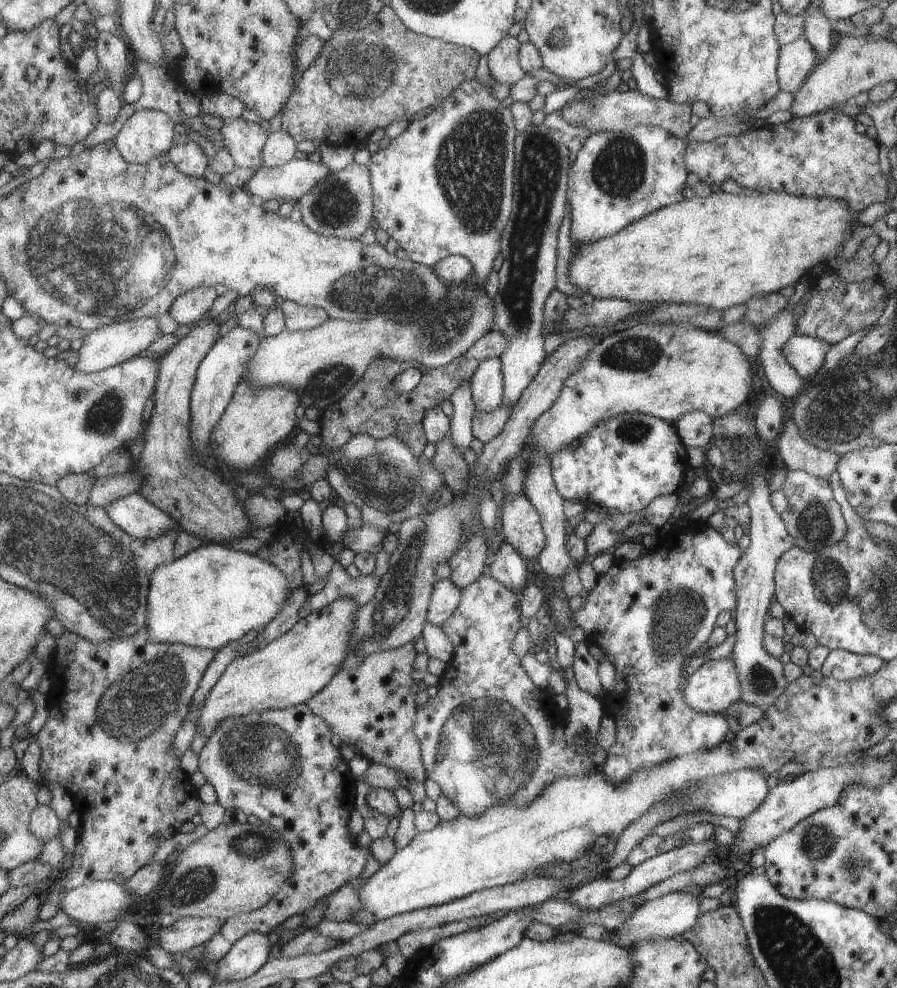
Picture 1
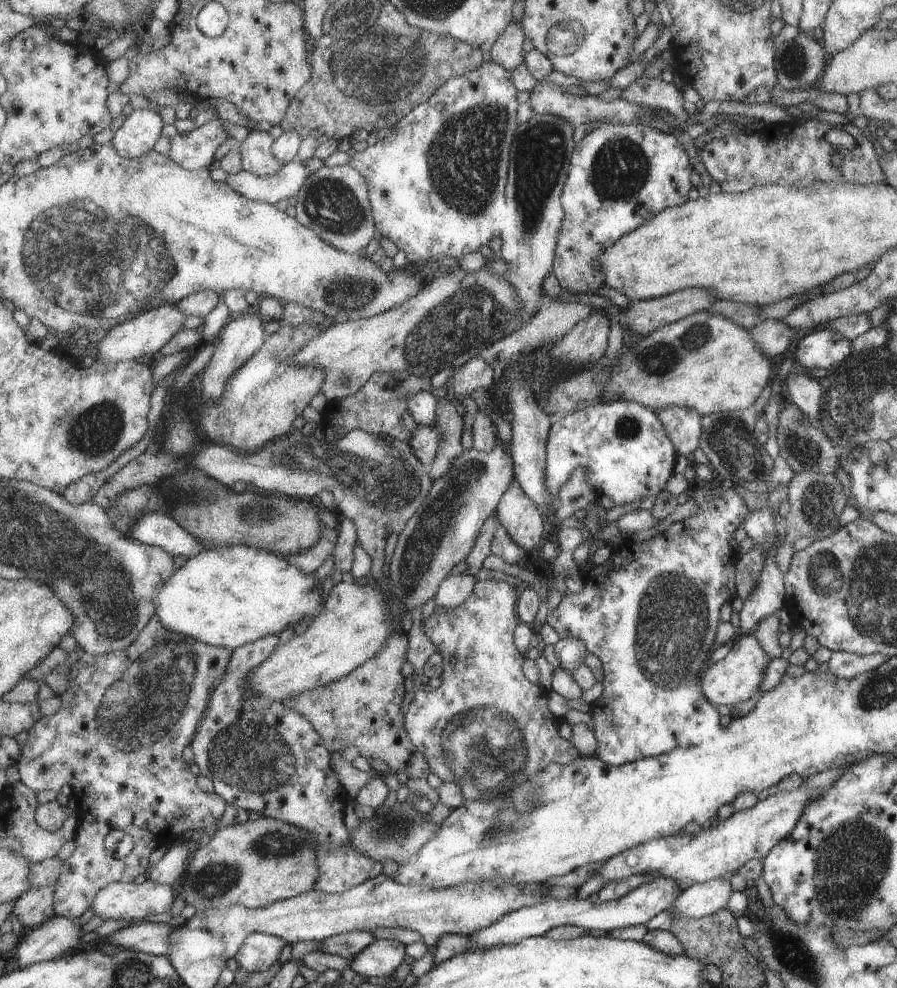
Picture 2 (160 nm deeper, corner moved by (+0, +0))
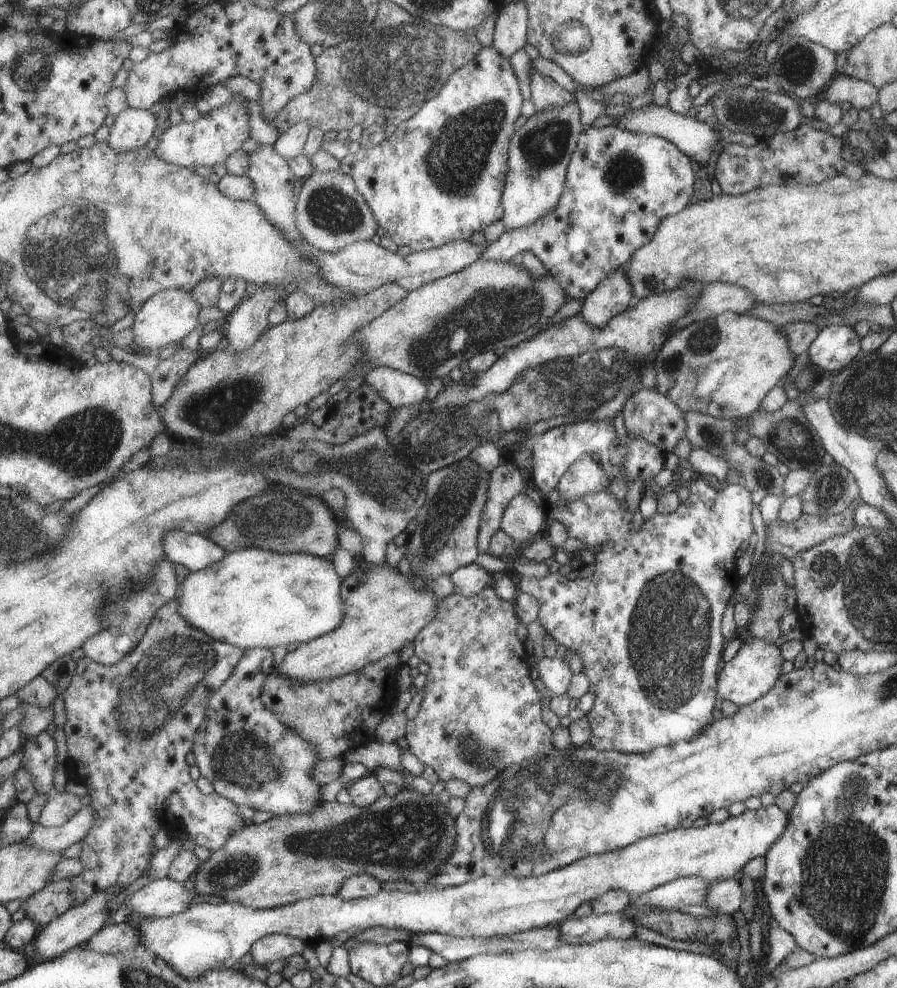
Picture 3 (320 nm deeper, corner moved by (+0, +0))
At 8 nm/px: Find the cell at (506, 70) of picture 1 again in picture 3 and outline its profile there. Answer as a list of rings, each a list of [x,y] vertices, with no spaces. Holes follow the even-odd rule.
[[[510,1],[496,14],[491,46],[507,58],[525,44],[528,9],[523,1]]]

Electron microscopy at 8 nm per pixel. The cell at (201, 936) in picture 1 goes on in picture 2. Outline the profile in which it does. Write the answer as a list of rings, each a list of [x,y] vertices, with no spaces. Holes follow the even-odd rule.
[[[141,922],[122,927],[107,937],[109,943],[123,949],[167,956],[168,938],[175,929],[164,923]]]

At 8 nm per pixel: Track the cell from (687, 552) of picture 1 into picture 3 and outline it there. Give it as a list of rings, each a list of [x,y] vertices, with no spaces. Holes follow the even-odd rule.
[[[702,477],[691,480],[688,486],[687,498],[684,502],[679,503],[679,506],[673,512],[667,514],[655,512],[651,514],[649,518],[644,519],[638,530],[628,529],[632,512],[627,511],[623,499],[618,500],[607,489],[584,494],[575,500],[567,500],[560,496],[557,503],[550,505],[550,520],[564,525],[569,538],[579,539],[579,542],[588,546],[594,554],[594,560],[590,564],[582,563],[575,572],[573,580],[558,575],[552,570],[539,579],[519,575],[516,588],[517,592],[533,595],[537,602],[540,602],[536,622],[544,628],[546,634],[559,645],[576,652],[582,660],[584,668],[581,672],[588,678],[590,684],[588,691],[592,692],[594,696],[591,709],[584,714],[590,726],[587,744],[597,750],[606,750],[606,752],[613,750],[625,754],[646,753],[655,749],[656,746],[665,746],[674,742],[698,738],[699,734],[705,731],[705,724],[709,724],[713,720],[711,710],[713,710],[713,700],[715,700],[715,676],[718,676],[719,666],[717,664],[719,664],[721,650],[723,650],[723,644],[725,644],[724,636],[721,636],[720,631],[721,614],[724,614],[725,604],[727,604],[731,592],[735,590],[735,584],[739,582],[739,576],[735,572],[735,550],[753,532],[749,510],[751,510],[751,498],[749,498],[749,492],[743,484],[738,482],[727,486],[722,485],[721,490],[716,491]]]

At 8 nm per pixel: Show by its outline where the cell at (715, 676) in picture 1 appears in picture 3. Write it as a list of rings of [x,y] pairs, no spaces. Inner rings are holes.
[[[753,637],[750,642],[741,644],[736,654],[718,670],[717,694],[723,701],[729,701],[737,706],[748,705],[751,701],[763,696],[775,684],[779,677],[781,652],[773,644]]]

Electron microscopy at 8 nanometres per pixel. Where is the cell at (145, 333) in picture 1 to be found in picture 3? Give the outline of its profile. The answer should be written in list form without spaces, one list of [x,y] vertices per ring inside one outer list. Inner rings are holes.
[[[170,288],[154,294],[135,315],[130,326],[135,336],[131,348],[156,353],[160,348],[181,344],[183,338],[195,330],[201,308],[201,303],[193,296],[192,291]]]

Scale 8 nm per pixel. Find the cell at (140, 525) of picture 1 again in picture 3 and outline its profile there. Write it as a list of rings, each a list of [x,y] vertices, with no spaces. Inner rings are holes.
[[[176,530],[166,534],[164,547],[169,561],[182,564],[193,573],[219,562],[228,553],[211,537]]]

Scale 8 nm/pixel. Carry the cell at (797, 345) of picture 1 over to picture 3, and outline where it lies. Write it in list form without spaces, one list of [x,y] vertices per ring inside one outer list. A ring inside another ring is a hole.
[[[827,325],[807,347],[809,364],[823,372],[839,372],[861,354],[860,336],[849,325]]]

